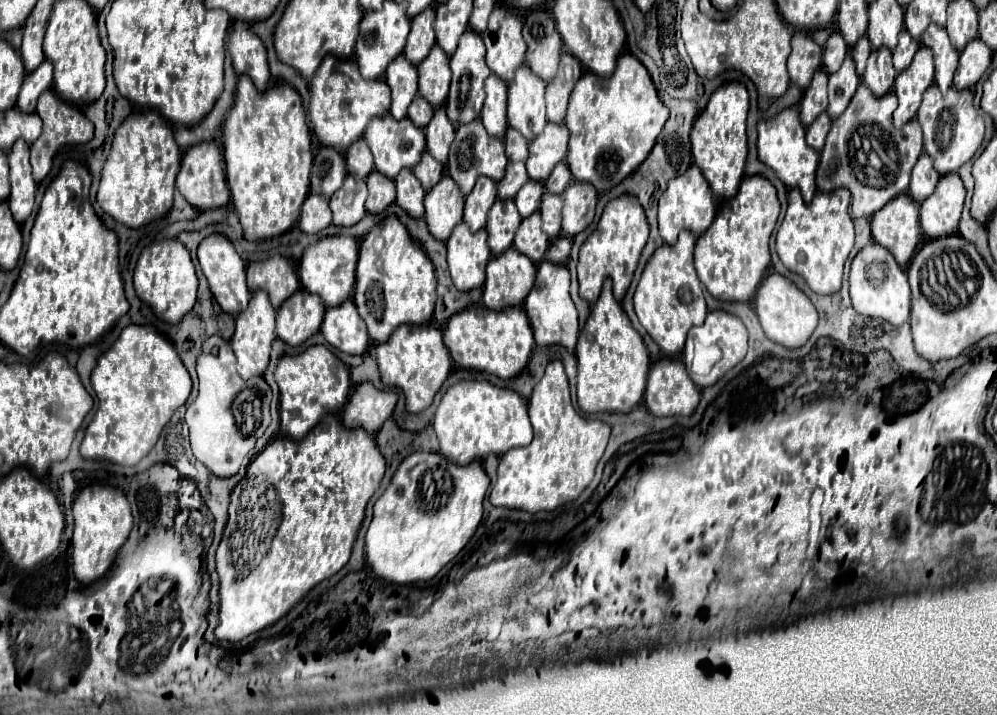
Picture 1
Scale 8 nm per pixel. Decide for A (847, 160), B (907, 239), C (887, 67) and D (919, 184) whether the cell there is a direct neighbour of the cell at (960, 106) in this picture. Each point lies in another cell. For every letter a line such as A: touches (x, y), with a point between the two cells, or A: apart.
A: touches (921, 133)
B: apart
C: apart
D: touches (933, 162)

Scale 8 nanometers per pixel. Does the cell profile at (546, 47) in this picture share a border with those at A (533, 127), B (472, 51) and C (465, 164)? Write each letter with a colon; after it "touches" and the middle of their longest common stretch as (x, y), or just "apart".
A: touches (534, 72)
B: apart
C: apart

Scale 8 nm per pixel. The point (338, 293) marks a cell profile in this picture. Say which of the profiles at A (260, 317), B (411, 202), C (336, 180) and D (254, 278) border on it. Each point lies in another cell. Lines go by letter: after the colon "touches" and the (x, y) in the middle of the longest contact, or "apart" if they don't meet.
A: apart
B: apart
C: apart
D: touches (298, 277)

